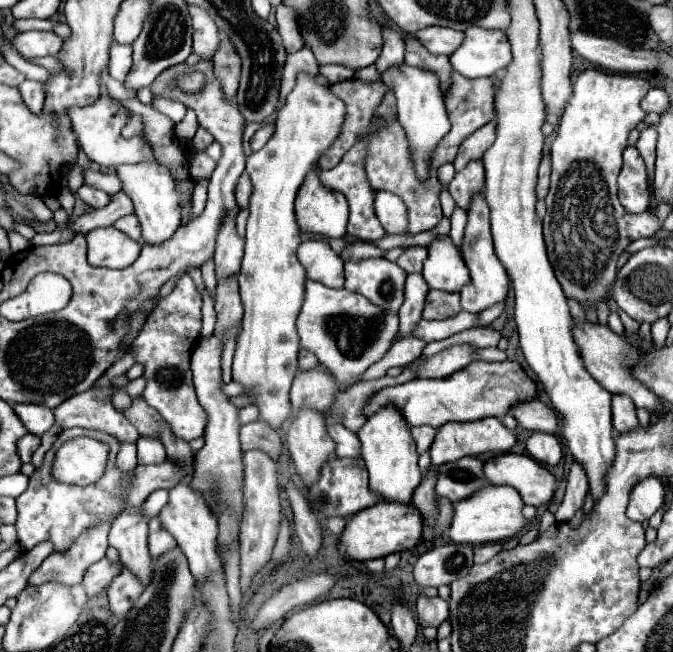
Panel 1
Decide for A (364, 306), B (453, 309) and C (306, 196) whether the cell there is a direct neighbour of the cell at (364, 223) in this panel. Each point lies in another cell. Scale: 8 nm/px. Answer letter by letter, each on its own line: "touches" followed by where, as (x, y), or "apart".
A: apart
B: apart
C: touches (342, 193)

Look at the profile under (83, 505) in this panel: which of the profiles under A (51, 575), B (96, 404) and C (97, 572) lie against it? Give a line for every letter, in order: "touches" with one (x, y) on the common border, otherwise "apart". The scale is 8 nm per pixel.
A: touches (80, 534)
B: touches (94, 430)
C: apart

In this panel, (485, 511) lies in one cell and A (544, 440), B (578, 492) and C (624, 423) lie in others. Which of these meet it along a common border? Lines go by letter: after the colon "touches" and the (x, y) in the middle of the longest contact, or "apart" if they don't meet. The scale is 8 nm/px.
A: apart
B: apart
C: apart

